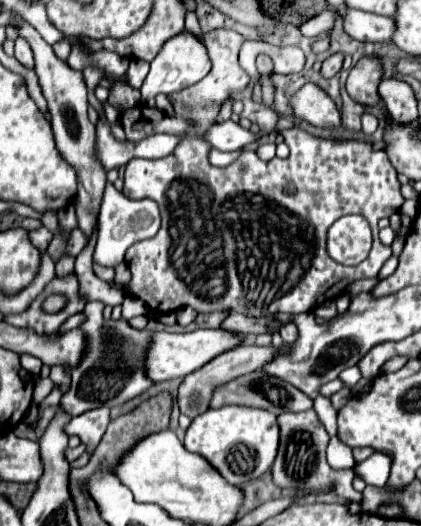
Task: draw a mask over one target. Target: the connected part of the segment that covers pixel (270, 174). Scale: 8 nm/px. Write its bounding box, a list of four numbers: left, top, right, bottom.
[112,30,404,316]

